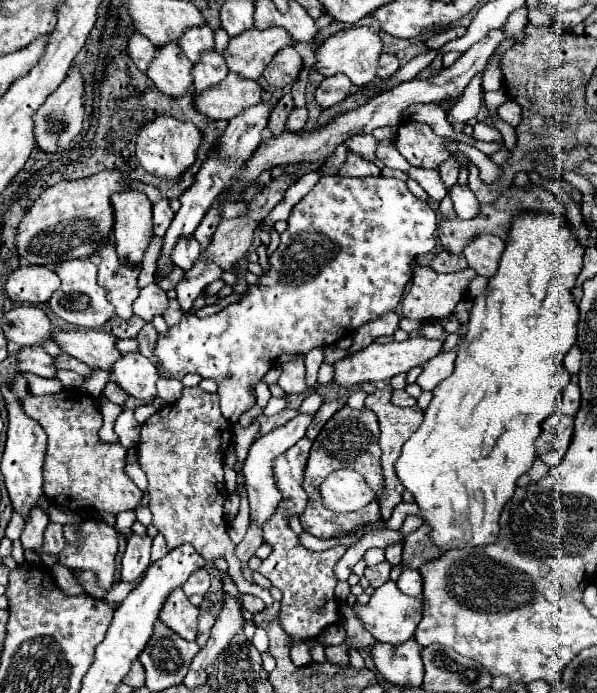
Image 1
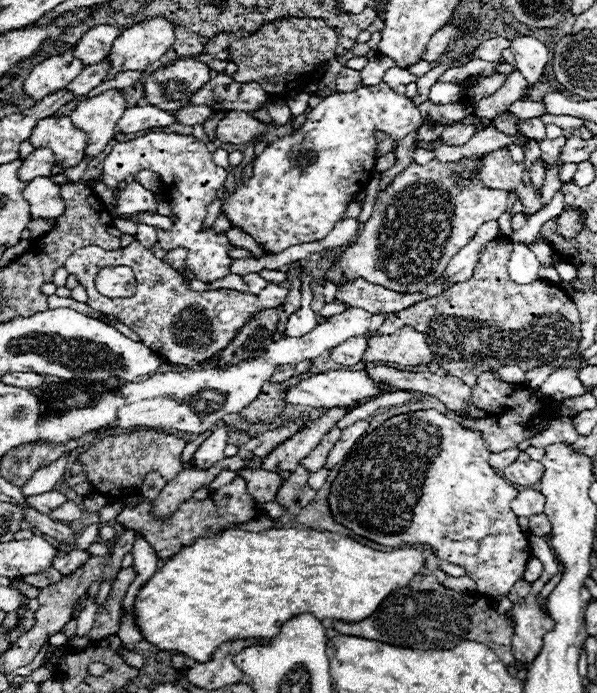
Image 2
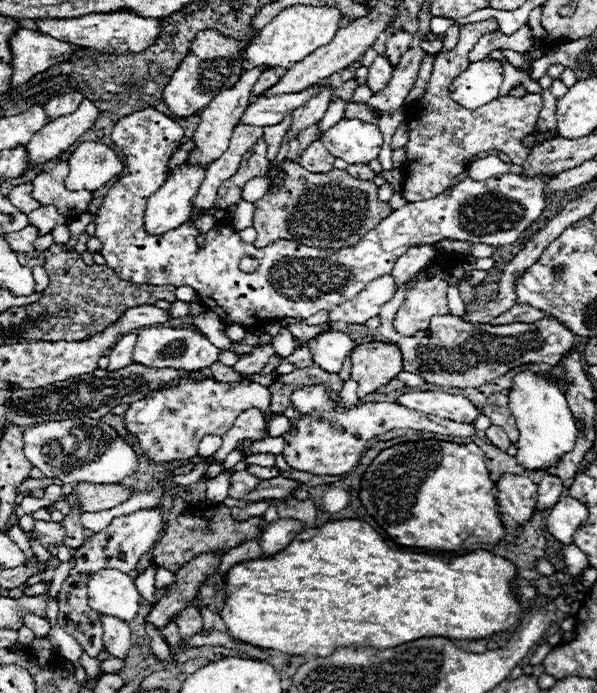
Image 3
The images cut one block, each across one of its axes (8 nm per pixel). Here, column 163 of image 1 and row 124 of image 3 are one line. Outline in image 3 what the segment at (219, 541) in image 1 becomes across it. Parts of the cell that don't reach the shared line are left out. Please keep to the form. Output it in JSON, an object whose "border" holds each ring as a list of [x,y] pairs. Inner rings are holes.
{"border":[[[484,20],[484,22],[462,26],[456,48],[434,56],[434,70],[430,74],[426,94],[408,106],[406,122],[408,122],[410,138],[408,144],[404,146],[406,148],[404,168],[408,170],[410,176],[404,180],[402,186],[402,194],[408,202],[428,200],[444,192],[450,186],[452,178],[462,174],[478,152],[498,150],[504,152],[512,160],[512,164],[522,164],[530,154],[530,148],[522,146],[522,138],[526,134],[534,132],[540,144],[548,140],[548,136],[536,132],[536,118],[542,110],[540,94],[526,94],[524,98],[502,96],[502,104],[486,104],[480,106],[478,110],[462,108],[450,98],[448,92],[450,82],[454,80],[454,76],[464,72],[470,64],[468,52],[474,48],[474,44],[482,34],[488,34],[492,30],[498,30],[496,20]]]}

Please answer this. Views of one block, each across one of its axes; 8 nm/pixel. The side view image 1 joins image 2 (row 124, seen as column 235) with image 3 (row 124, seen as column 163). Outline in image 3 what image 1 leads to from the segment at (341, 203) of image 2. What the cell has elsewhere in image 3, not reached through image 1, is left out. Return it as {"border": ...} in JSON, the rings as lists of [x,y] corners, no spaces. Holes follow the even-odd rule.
{"border":[[[340,120],[322,136],[322,144],[334,158],[342,158],[348,164],[370,164],[380,154],[382,132],[378,124]]]}

